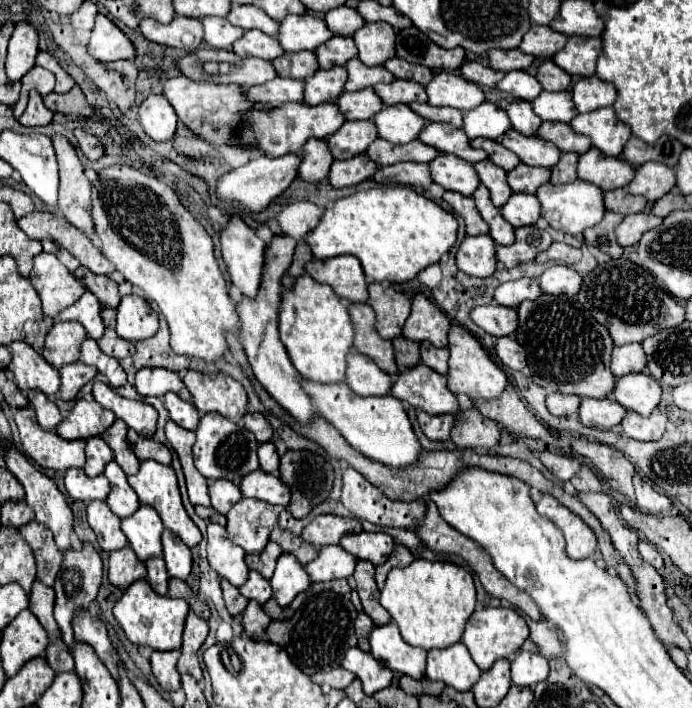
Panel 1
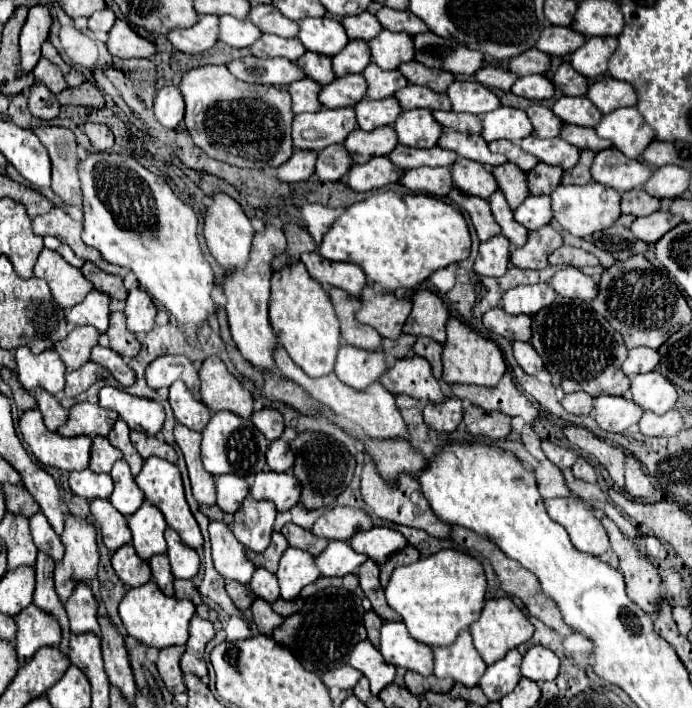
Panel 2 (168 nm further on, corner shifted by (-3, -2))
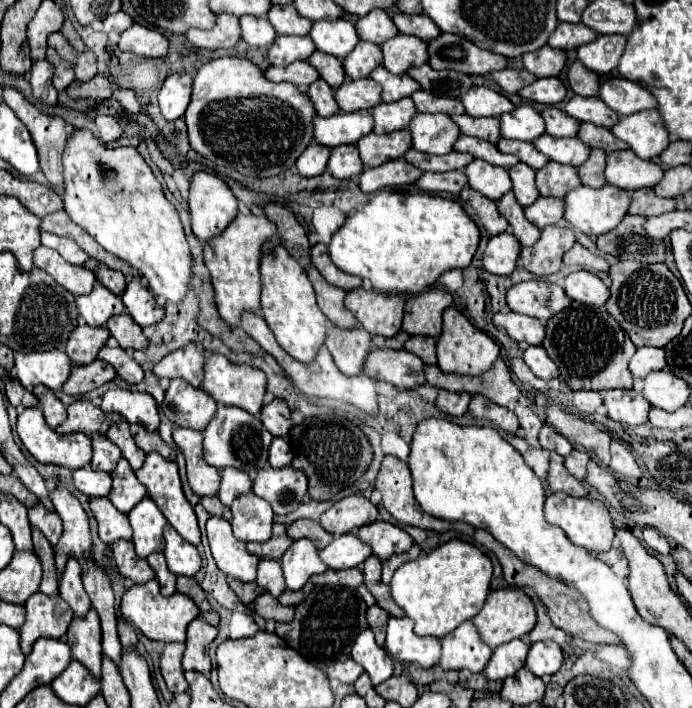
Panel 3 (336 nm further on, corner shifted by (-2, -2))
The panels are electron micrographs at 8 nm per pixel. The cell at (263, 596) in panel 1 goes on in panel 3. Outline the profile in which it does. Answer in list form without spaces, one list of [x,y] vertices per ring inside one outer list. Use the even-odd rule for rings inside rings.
[[[260,560],[256,584],[262,586],[264,590],[268,590],[272,596],[278,598],[284,592],[284,588],[286,588],[280,562],[278,560]]]

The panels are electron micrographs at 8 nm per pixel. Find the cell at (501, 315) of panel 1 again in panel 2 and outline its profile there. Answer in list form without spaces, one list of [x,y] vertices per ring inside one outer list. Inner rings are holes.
[[[493,308],[483,314],[483,326],[507,340],[529,340],[531,338],[531,318],[511,316],[503,308]]]

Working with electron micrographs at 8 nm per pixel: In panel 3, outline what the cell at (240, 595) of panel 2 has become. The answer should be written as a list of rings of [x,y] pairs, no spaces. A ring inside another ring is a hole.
[[[230,580],[230,588],[236,592],[236,596],[244,602],[244,604],[250,604],[250,602],[254,602],[254,598],[260,594],[260,588],[258,588],[258,584],[254,584],[254,582],[248,582],[248,584],[244,584],[244,582],[240,582],[240,580]]]

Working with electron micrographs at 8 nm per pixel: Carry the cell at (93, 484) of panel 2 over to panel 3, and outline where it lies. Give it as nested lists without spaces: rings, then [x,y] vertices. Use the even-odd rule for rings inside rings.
[[[84,466],[80,470],[74,470],[74,486],[90,498],[108,496],[112,488],[112,478],[108,472],[100,472],[100,470],[92,470],[90,466]]]

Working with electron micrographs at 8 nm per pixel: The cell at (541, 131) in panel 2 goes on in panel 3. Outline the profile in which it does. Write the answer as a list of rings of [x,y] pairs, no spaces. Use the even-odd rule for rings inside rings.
[[[550,106],[542,112],[542,118],[546,122],[546,132],[556,136],[556,138],[562,138],[562,136],[576,136],[576,132],[580,130],[580,122],[574,120],[572,116],[568,118],[566,112],[562,112],[560,108],[556,106]]]

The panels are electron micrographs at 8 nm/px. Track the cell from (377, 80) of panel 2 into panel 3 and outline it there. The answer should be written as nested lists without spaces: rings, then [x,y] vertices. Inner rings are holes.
[[[378,66],[370,74],[370,78],[382,86],[382,100],[384,102],[396,102],[396,100],[406,98],[412,92],[420,90],[420,84],[416,84],[416,80],[412,80],[408,74],[396,76],[396,74],[390,74],[384,66]]]

